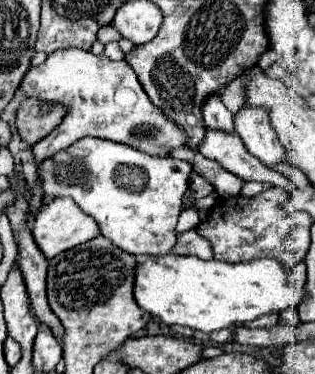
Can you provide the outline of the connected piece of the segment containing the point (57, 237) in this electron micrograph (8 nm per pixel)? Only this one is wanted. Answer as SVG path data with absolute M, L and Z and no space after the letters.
M57 197L51 203L43 205L33 221L33 237L39 245L39 249L43 251L43 255L47 255L47 259L59 255L65 249L71 249L89 239L95 239L97 235L99 235L99 225L95 223L95 219L89 217L87 213L83 213L77 207L77 203L69 197Z

